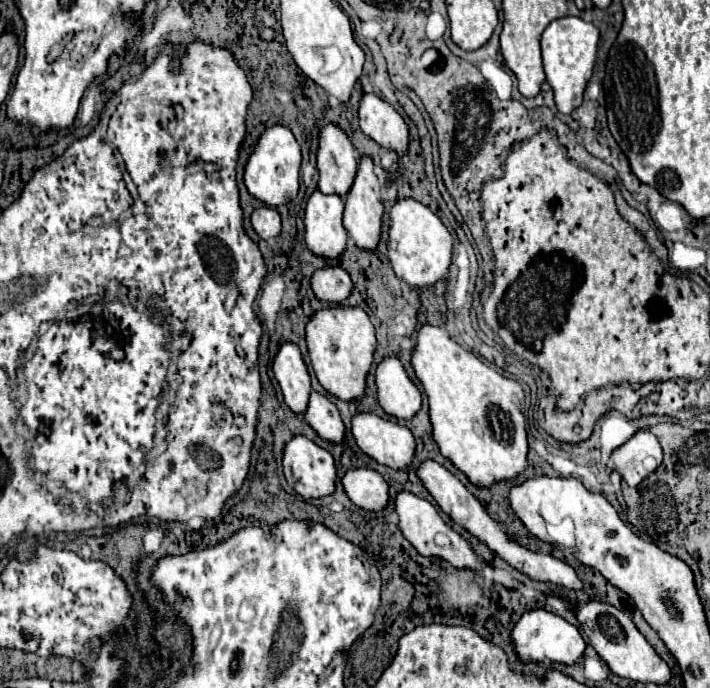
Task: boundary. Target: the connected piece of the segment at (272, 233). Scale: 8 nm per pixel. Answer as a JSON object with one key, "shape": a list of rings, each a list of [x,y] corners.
{"shape":[[[262,206],[258,210],[252,212],[252,228],[258,232],[260,238],[268,240],[268,238],[276,238],[282,232],[282,220],[280,214],[270,208],[270,206]]]}

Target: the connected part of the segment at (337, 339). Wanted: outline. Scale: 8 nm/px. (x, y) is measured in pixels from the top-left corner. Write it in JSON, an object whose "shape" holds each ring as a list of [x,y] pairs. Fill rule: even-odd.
{"shape":[[[334,306],[316,312],[306,324],[306,342],[314,374],[326,392],[334,394],[342,402],[366,396],[366,376],[376,352],[376,330],[364,310]]]}

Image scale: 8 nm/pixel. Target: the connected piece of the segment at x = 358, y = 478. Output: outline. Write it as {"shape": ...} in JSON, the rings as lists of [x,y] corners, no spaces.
{"shape":[[[370,468],[348,470],[342,478],[348,498],[364,510],[380,512],[388,506],[388,482]]]}

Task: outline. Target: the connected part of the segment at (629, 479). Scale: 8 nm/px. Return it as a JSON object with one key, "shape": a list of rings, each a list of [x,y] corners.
{"shape":[[[650,430],[636,432],[626,444],[612,452],[608,466],[616,470],[628,486],[638,486],[662,464],[662,448]]]}

